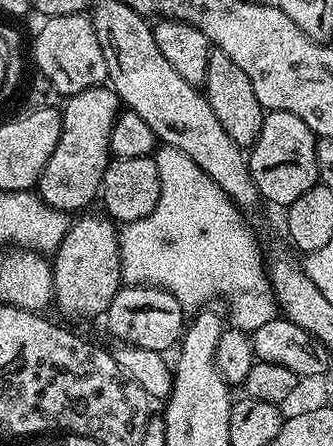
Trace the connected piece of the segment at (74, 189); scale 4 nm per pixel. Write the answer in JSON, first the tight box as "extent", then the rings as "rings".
{"extent":[38,85,122,215],"rings":[[[95,85],[86,91],[78,91],[62,105],[62,135],[58,135],[58,147],[46,163],[40,176],[38,192],[40,198],[52,209],[60,209],[72,215],[84,211],[92,200],[100,197],[102,179],[112,157],[110,131],[122,112],[122,102],[110,87]]]}

